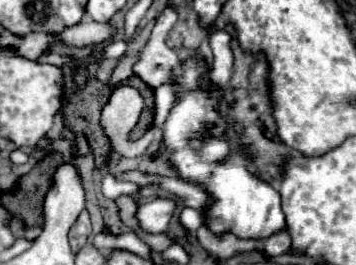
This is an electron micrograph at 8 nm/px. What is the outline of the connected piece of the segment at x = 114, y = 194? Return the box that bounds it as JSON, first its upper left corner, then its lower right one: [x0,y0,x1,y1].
[103,174,137,200]

